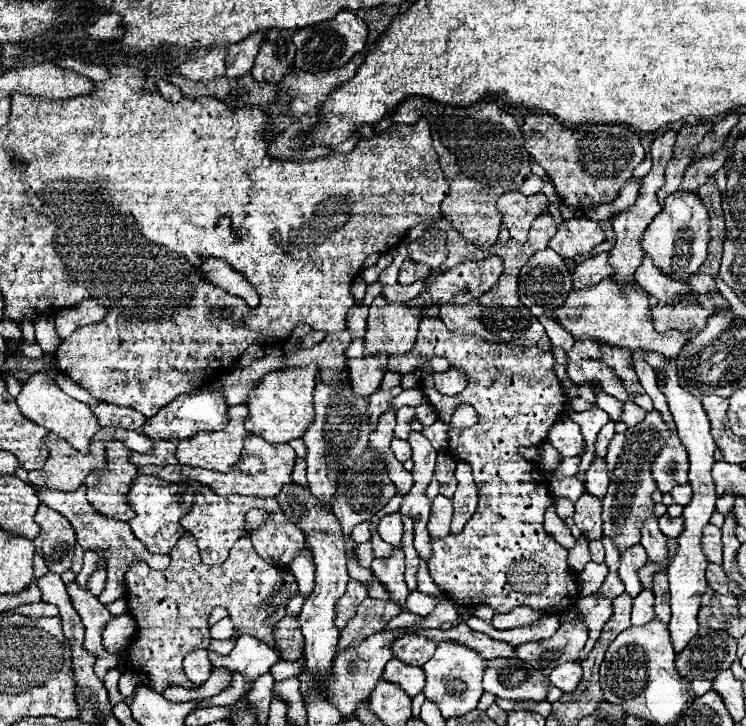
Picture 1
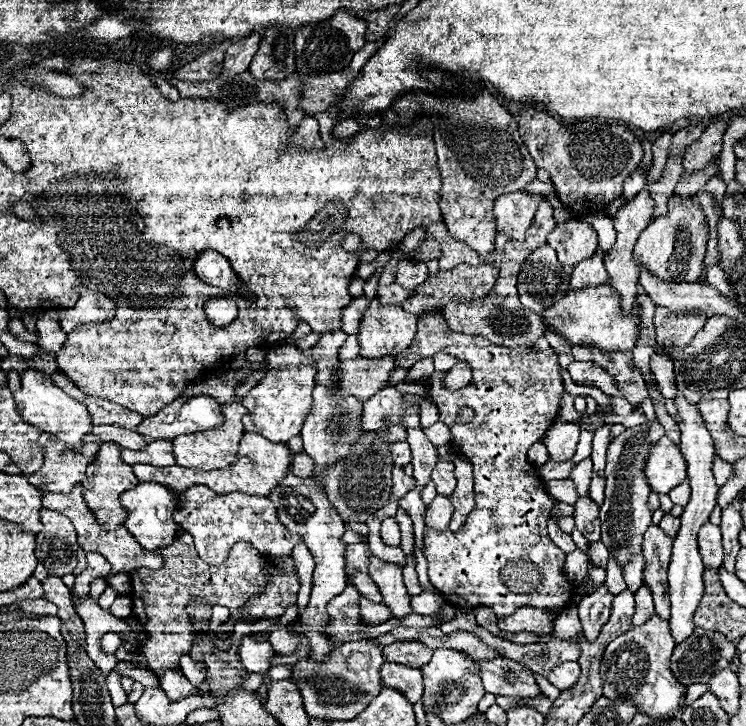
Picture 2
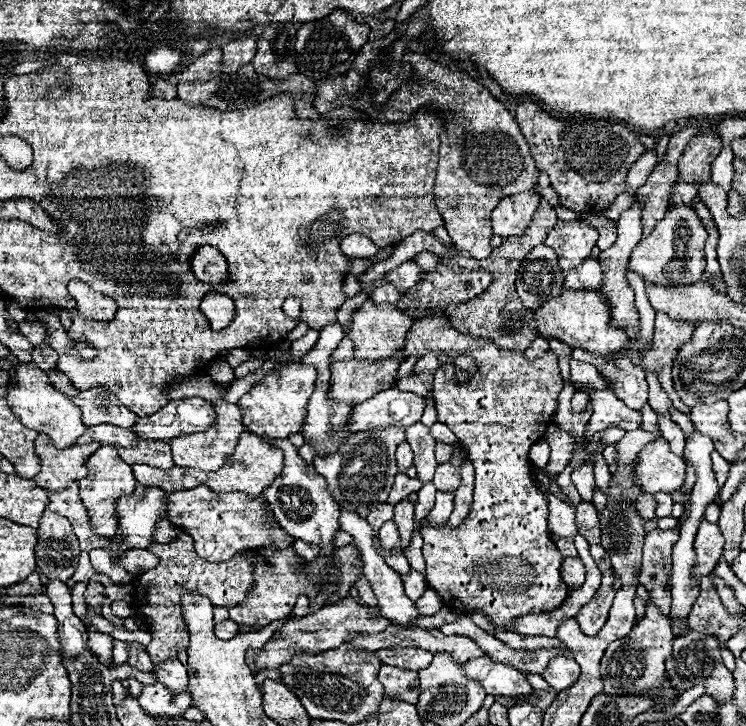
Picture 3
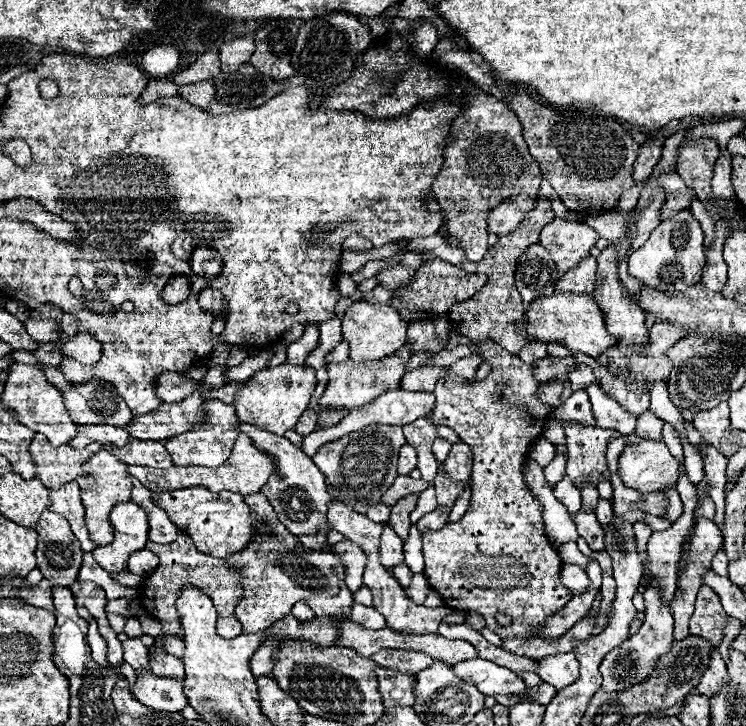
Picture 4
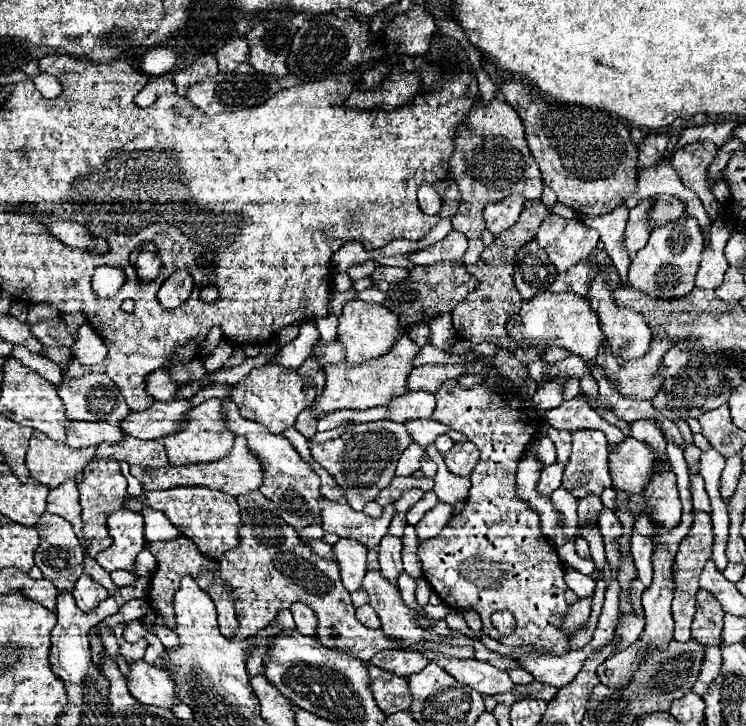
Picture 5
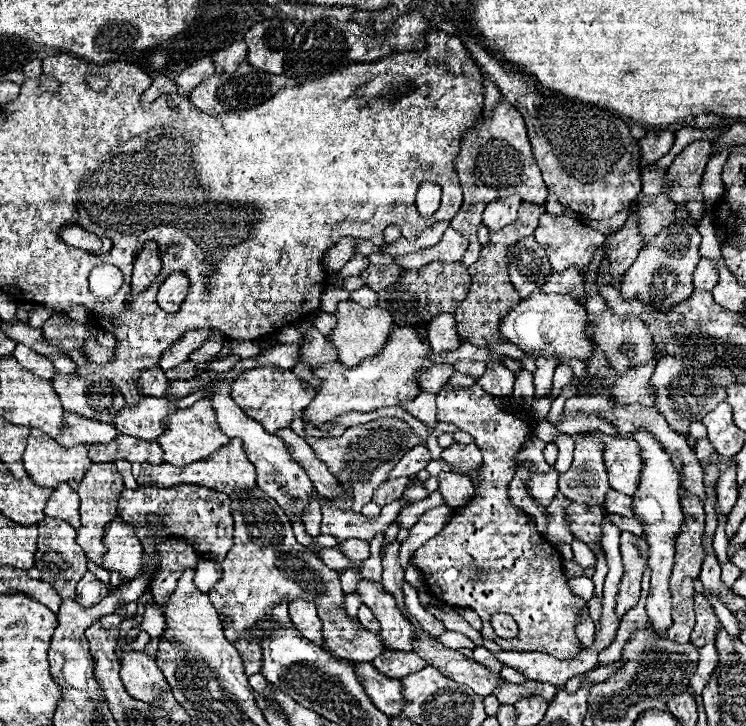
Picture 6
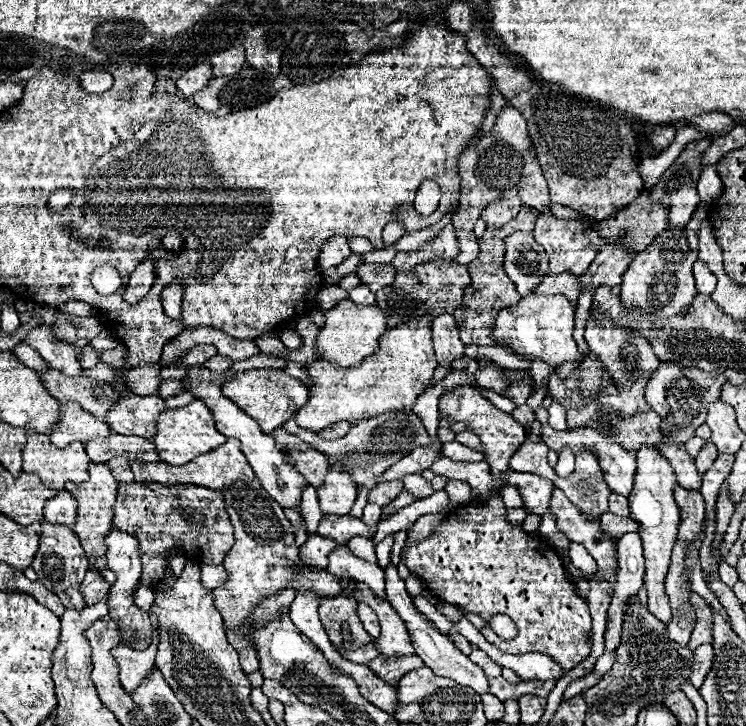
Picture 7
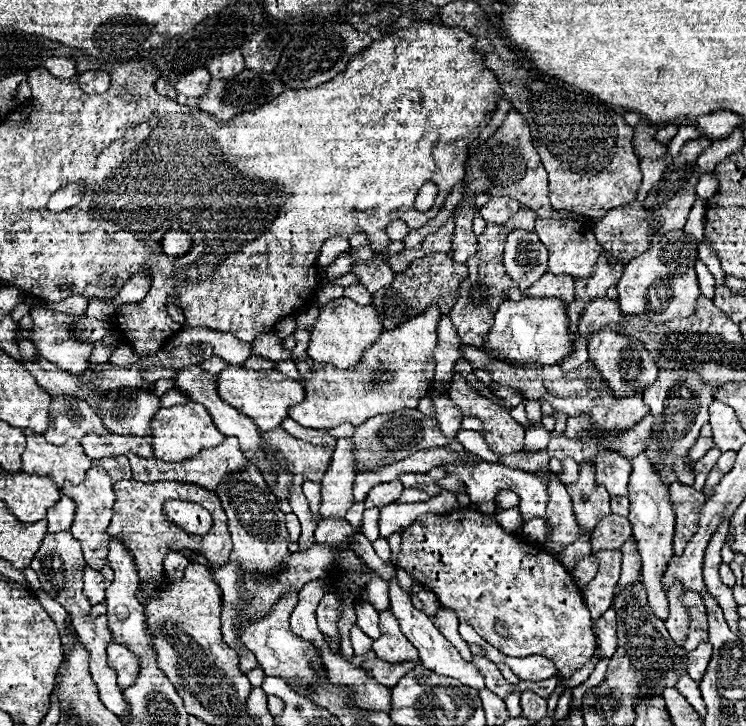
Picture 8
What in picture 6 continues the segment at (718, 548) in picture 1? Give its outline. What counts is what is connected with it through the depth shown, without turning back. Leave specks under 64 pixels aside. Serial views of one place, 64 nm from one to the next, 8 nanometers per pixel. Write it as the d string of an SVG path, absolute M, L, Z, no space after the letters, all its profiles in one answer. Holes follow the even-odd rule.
M680 488L678 492L680 496L680 506L684 512L684 522L680 528L680 534L676 538L676 558L674 558L674 568L670 574L670 594L672 594L672 626L668 628L668 638L678 642L678 644L688 644L690 642L690 632L694 628L696 616L694 616L694 606L692 606L692 598L694 598L694 578L698 578L700 574L700 566L704 560L704 550L702 550L702 534L704 534L704 510L700 504L700 498L694 496L692 492L686 492Z

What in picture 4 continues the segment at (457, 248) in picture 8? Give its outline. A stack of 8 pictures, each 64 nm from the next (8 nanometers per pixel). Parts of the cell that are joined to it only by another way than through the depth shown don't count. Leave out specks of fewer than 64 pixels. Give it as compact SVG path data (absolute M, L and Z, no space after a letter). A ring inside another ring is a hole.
M478 86L466 88L466 106L454 120L454 132L450 136L454 136L454 140L448 140L448 148L444 148L444 166L432 184L432 192L446 216L448 234L460 238L468 262L478 262L488 250L488 210L518 194L538 198L542 174L528 152L522 138L522 126L512 108L498 98L484 94Z

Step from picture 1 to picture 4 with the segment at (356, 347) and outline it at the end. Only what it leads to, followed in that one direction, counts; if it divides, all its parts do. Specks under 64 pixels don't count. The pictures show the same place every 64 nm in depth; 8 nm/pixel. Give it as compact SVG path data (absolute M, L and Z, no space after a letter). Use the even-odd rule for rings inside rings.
M342 340L342 342L328 354L326 362L330 364L330 362L344 362L344 360L348 360L348 344Z

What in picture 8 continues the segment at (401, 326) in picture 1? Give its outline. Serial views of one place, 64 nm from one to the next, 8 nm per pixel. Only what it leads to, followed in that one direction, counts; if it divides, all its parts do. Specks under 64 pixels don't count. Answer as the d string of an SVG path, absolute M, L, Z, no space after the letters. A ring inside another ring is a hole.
M348 298L330 300L320 308L320 316L316 318L314 330L310 332L308 356L314 362L330 362L338 368L348 368L360 360L364 350L376 342L380 336L382 324L378 322L376 310L372 306L360 306Z

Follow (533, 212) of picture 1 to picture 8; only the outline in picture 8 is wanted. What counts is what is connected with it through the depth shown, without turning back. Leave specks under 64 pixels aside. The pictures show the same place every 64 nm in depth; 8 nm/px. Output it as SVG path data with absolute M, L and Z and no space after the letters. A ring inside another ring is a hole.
M492 196L488 204L480 210L480 216L492 224L506 224L508 218L516 214L518 210L520 210L518 200L508 198L508 196Z

